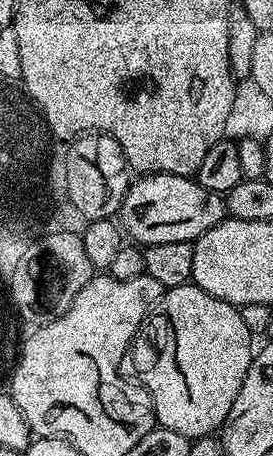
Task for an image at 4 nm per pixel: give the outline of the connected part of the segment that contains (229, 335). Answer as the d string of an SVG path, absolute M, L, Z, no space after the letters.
M192 284L168 287L131 343L136 381L151 396L158 423L164 429L179 432L179 436L190 440L212 435L213 429L217 425L218 429L229 418L231 408L239 396L239 388L243 388L247 368L252 364L255 353L253 342L254 335L250 334L247 324L243 324L238 307Z

